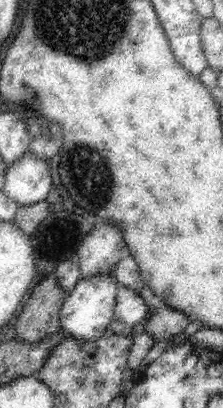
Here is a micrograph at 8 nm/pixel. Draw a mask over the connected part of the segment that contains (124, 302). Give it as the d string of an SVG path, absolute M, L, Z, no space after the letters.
M118 286L113 315L120 322L140 328L144 323L144 317L149 312L149 308L138 292L125 286Z

